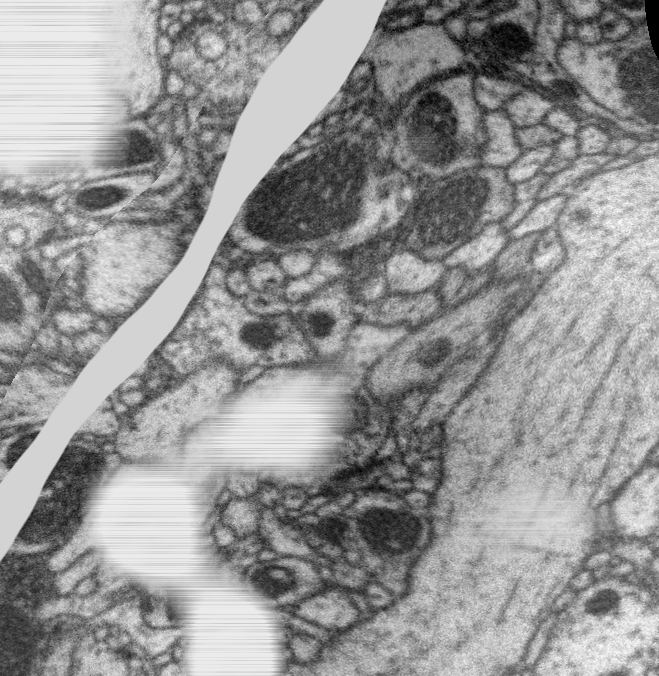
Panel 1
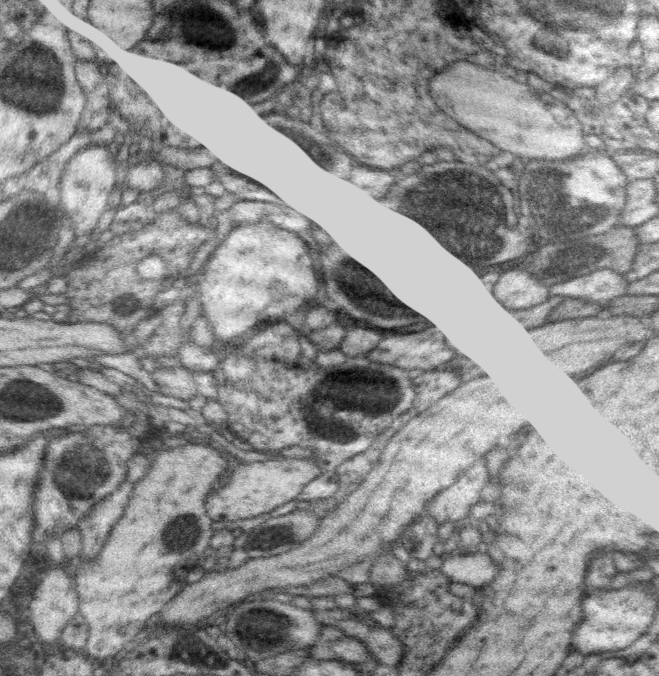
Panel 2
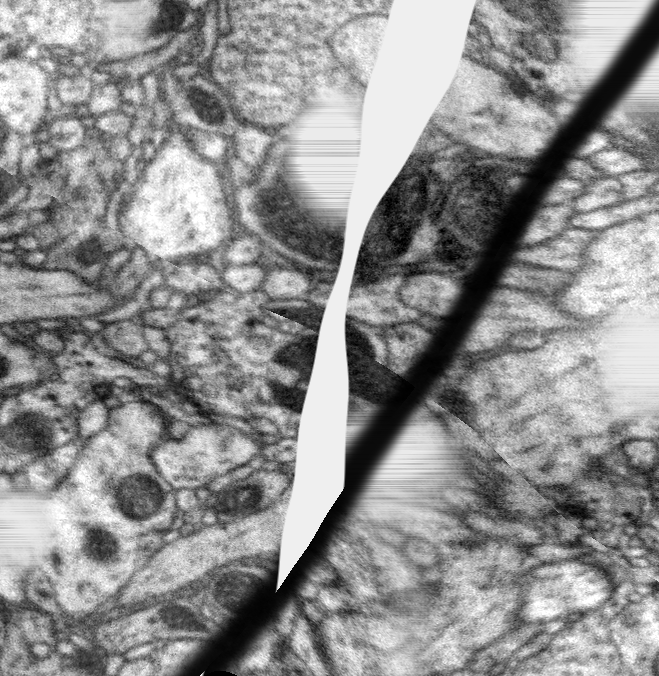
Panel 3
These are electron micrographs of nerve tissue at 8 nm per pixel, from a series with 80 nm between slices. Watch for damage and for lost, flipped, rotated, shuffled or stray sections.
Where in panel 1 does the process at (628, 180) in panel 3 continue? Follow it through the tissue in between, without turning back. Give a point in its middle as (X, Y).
(594, 138)

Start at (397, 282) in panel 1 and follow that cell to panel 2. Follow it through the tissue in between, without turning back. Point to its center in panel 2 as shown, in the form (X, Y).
(519, 289)

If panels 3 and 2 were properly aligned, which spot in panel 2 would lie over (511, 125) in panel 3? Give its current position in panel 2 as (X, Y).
(543, 126)

